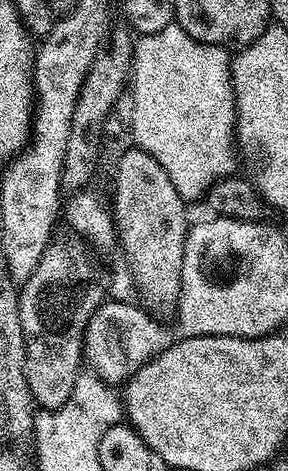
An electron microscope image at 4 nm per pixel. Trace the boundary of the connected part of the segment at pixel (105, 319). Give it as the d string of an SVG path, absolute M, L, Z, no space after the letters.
M104 301L93 313L89 325L83 334L83 357L88 367L104 382L112 385L122 384L133 377L137 369L141 369L154 356L169 349L173 342L171 331L162 327L158 318L152 317L138 302L135 301Z

